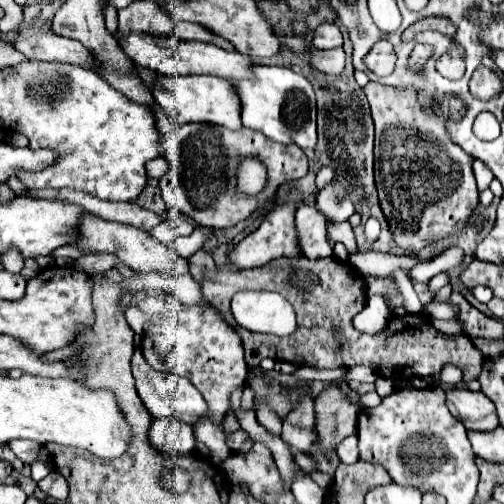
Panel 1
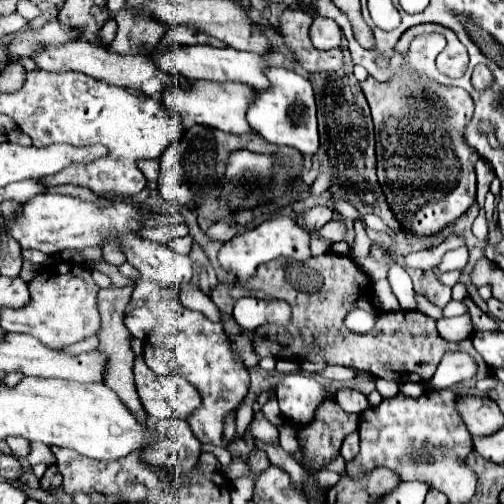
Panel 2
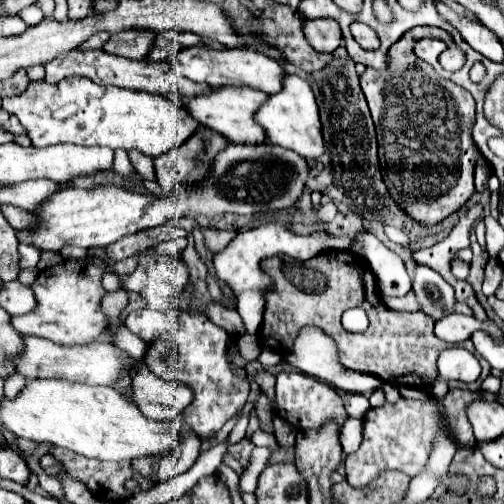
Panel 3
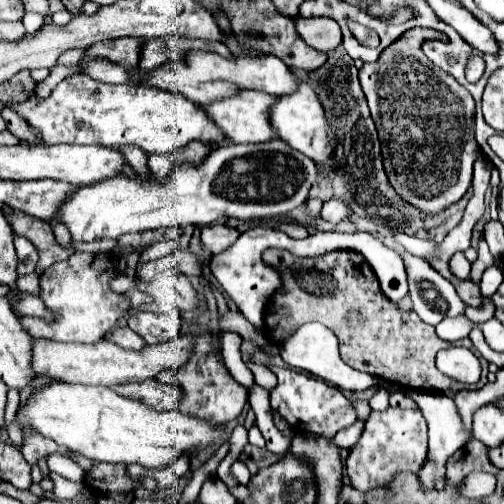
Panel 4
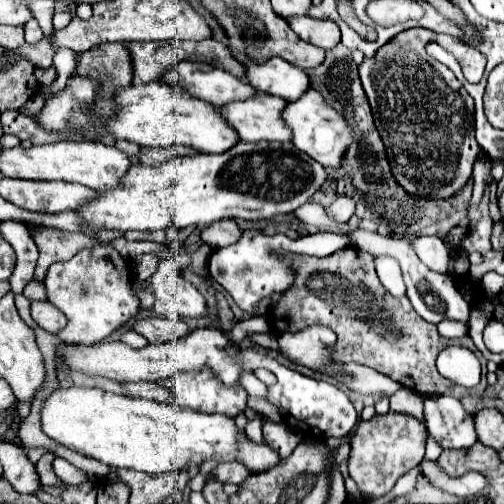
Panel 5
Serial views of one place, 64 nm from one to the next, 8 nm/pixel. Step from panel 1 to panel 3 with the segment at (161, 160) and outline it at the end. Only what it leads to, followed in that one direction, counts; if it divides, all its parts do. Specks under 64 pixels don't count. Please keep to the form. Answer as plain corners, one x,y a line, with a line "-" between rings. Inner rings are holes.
132,150
128,156
130,156
130,162
132,162
134,170
136,170
144,180
154,180
154,178
156,178
156,176
154,176
154,160
152,160
152,158
148,158
148,156
144,156
144,154
136,152
136,150

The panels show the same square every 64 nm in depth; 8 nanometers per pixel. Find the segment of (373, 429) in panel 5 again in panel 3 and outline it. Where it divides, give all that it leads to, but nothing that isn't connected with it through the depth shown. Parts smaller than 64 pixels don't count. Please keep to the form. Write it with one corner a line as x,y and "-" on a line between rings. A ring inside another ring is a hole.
450,390
444,398
428,398
428,400
400,398
396,404
384,402
384,406
380,408
370,408
364,416
362,444
356,454
350,454
346,458
346,480
352,486
366,486
378,476
380,470
386,468
400,470
410,478
418,476
426,468
436,432
440,430
442,424
448,424
452,428
452,436
460,448
474,446
476,438
464,414
464,408
472,400
478,400
478,394
468,390

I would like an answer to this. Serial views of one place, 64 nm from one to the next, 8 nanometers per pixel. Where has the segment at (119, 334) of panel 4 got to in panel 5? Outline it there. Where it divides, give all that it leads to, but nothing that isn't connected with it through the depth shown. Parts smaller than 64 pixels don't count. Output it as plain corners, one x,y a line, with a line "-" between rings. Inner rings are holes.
130,330
124,333
121,336
121,342
136,349
140,349
148,345
148,341
134,330

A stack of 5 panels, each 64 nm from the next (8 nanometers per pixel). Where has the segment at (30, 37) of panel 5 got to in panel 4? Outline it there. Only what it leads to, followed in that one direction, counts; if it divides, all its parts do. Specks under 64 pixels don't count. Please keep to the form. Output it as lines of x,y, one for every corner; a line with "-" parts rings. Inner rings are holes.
26,12
24,18
22,18
22,22
24,22
26,32
36,32
42,26
44,20
42,20
42,16
38,12

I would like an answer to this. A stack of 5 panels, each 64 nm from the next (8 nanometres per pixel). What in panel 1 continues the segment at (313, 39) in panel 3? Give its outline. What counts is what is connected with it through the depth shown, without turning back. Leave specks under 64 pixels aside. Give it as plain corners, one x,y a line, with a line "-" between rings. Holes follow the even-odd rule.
330,26
330,30
326,30
326,34
322,34
324,40
312,40
312,44
320,50
326,50
326,48
336,48
336,46
342,46
342,34
338,28

